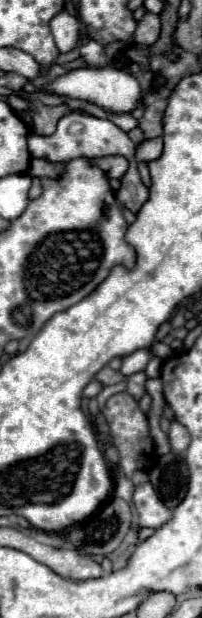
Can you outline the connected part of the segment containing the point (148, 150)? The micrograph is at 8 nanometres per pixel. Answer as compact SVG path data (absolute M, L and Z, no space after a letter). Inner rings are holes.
M157 137L157 139L147 139L147 141L143 141L143 143L137 147L135 159L149 163L149 161L157 159L157 157L161 155L161 151L163 151L163 139L161 139L161 137Z

